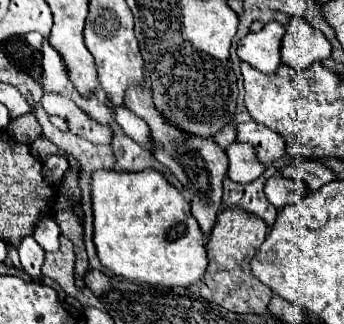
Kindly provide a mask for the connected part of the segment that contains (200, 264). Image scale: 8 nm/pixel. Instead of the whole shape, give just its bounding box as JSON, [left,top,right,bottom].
[92,171,208,287]

